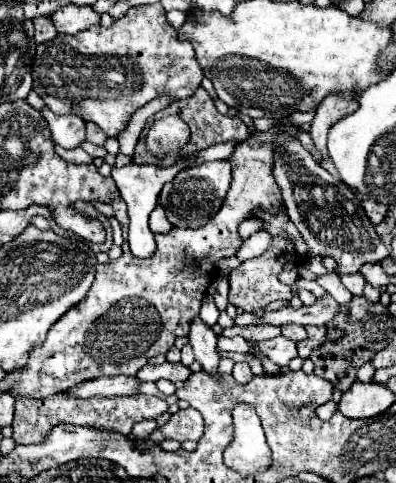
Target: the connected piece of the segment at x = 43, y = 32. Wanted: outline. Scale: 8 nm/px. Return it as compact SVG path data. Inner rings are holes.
M40 16L40 18L32 20L32 22L34 22L34 28L36 28L36 34L34 34L36 44L42 44L42 42L48 42L48 40L56 38L58 32L56 32L56 28L54 28L54 24L52 24L50 18Z

